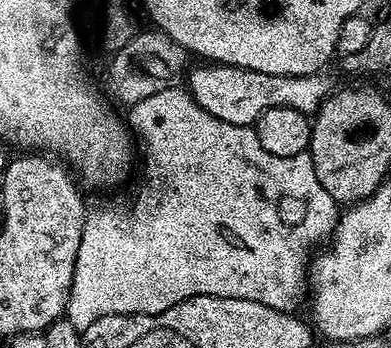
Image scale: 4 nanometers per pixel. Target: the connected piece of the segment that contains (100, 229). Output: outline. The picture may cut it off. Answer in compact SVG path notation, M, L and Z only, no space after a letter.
M174 87L155 91L155 95L147 95L137 105L128 110L127 124L135 134L136 140L145 148L145 182L137 189L129 209L121 205L105 205L88 214L83 227L83 235L79 243L79 255L75 263L73 289L69 292L67 320L75 328L84 331L95 323L95 319L103 319L107 315L127 315L128 313L162 313L175 303L186 301L189 297L211 295L223 299L251 299L255 303L263 303L272 309L286 311L296 310L297 300L301 292L307 289L307 270L311 264L311 252L317 244L328 242L333 236L339 220L339 202L323 191L323 183L319 183L319 175L315 175L315 163L308 151L290 157L271 155L271 151L263 151L263 143L259 143L256 128L247 125L223 123L223 119L215 119L215 115L207 115L199 103L190 95L188 88Z

